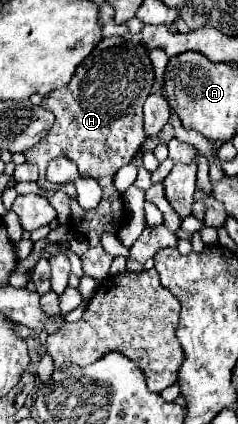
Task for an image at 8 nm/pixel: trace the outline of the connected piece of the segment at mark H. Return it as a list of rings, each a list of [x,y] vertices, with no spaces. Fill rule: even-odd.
[[[105,37],[93,49],[87,61],[83,61],[77,67],[75,77],[71,79],[69,85],[45,95],[41,107],[49,109],[55,115],[55,123],[49,129],[49,133],[33,149],[25,153],[25,159],[39,167],[39,181],[37,181],[39,187],[59,189],[71,197],[71,229],[75,233],[81,233],[89,241],[87,253],[81,255],[83,271],[85,275],[97,281],[103,281],[109,275],[109,267],[113,261],[113,255],[105,253],[105,249],[101,247],[99,241],[101,235],[117,233],[129,219],[123,195],[115,189],[113,177],[123,165],[127,165],[135,157],[135,153],[147,139],[147,133],[143,129],[141,107],[145,99],[151,95],[153,79],[155,75],[151,59],[141,43],[123,37]],[[61,155],[69,157],[79,167],[81,177],[91,177],[101,185],[103,199],[95,209],[87,211],[79,207],[75,187],[71,183],[53,185],[45,179],[47,163]]]

